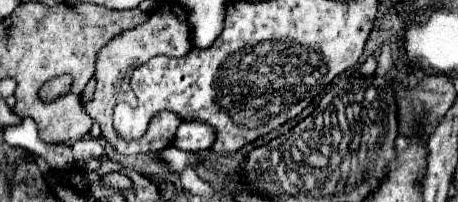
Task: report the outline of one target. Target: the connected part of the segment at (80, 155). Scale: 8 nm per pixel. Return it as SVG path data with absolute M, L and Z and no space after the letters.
M82 139L71 146L75 160L81 161L86 157L98 157L106 154L105 149L96 139Z

